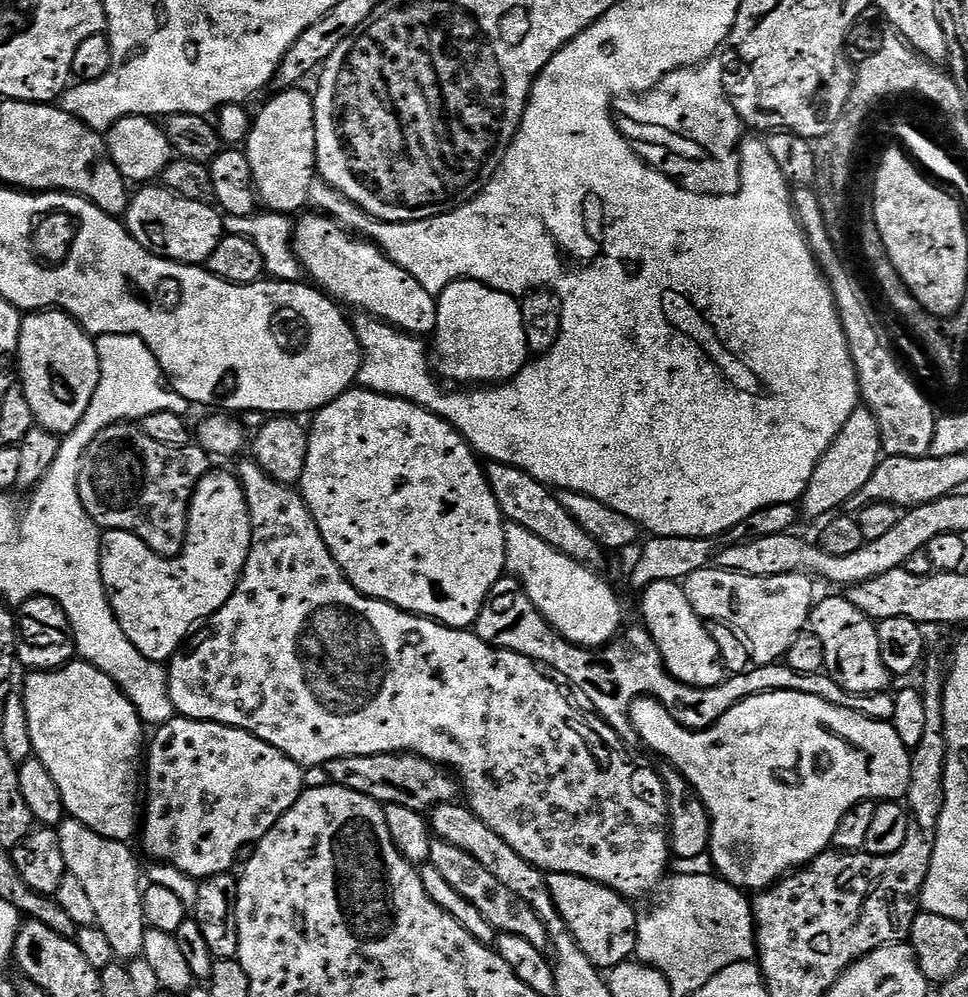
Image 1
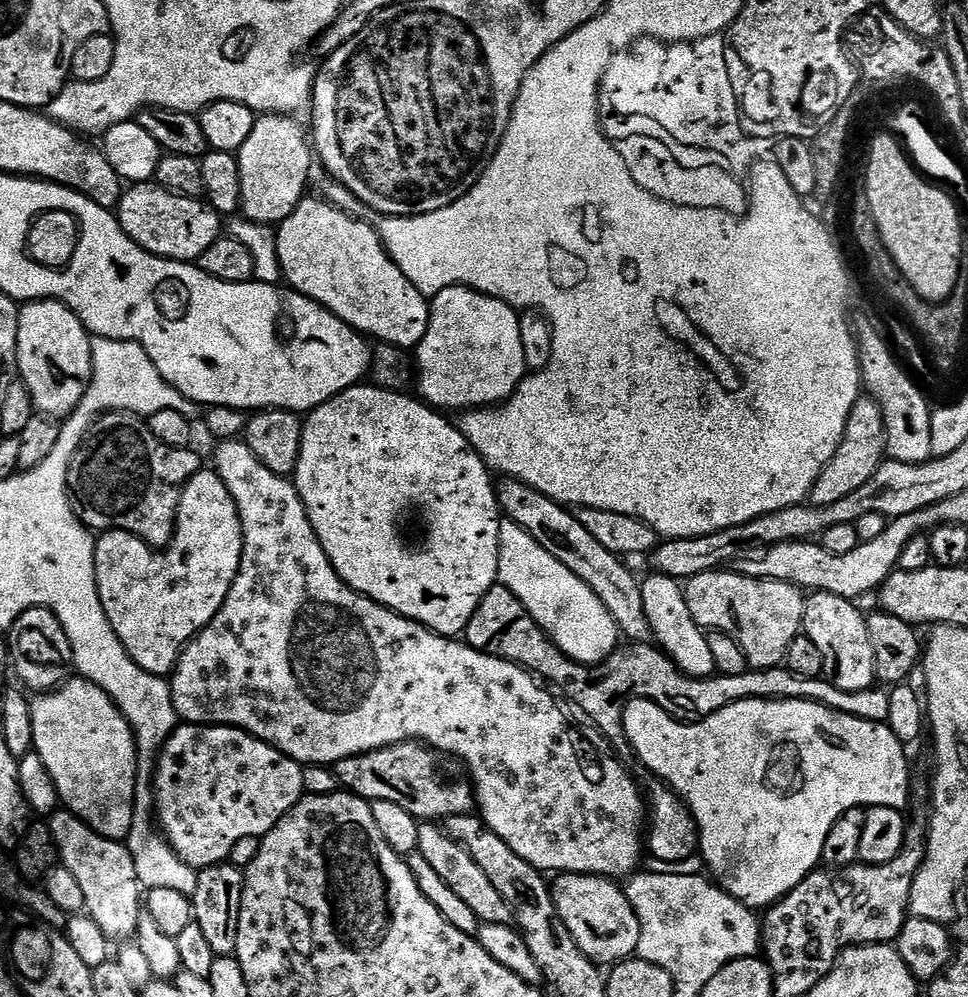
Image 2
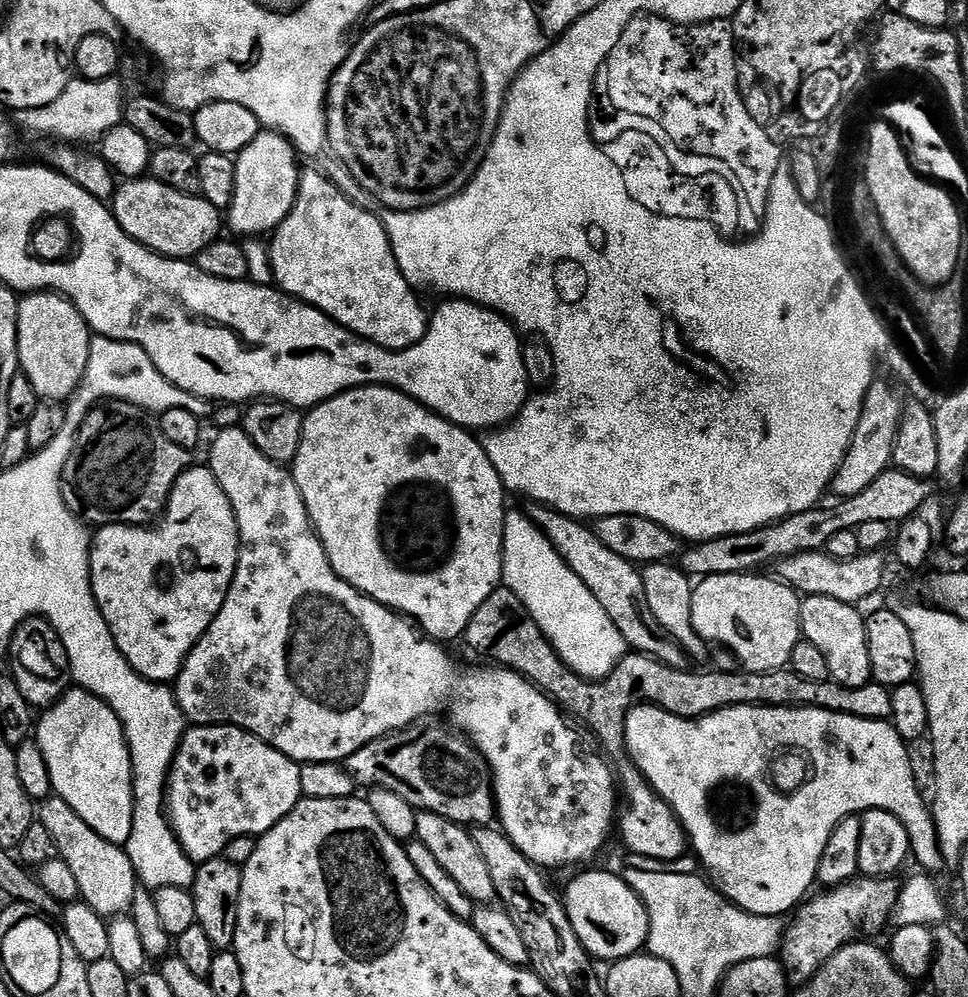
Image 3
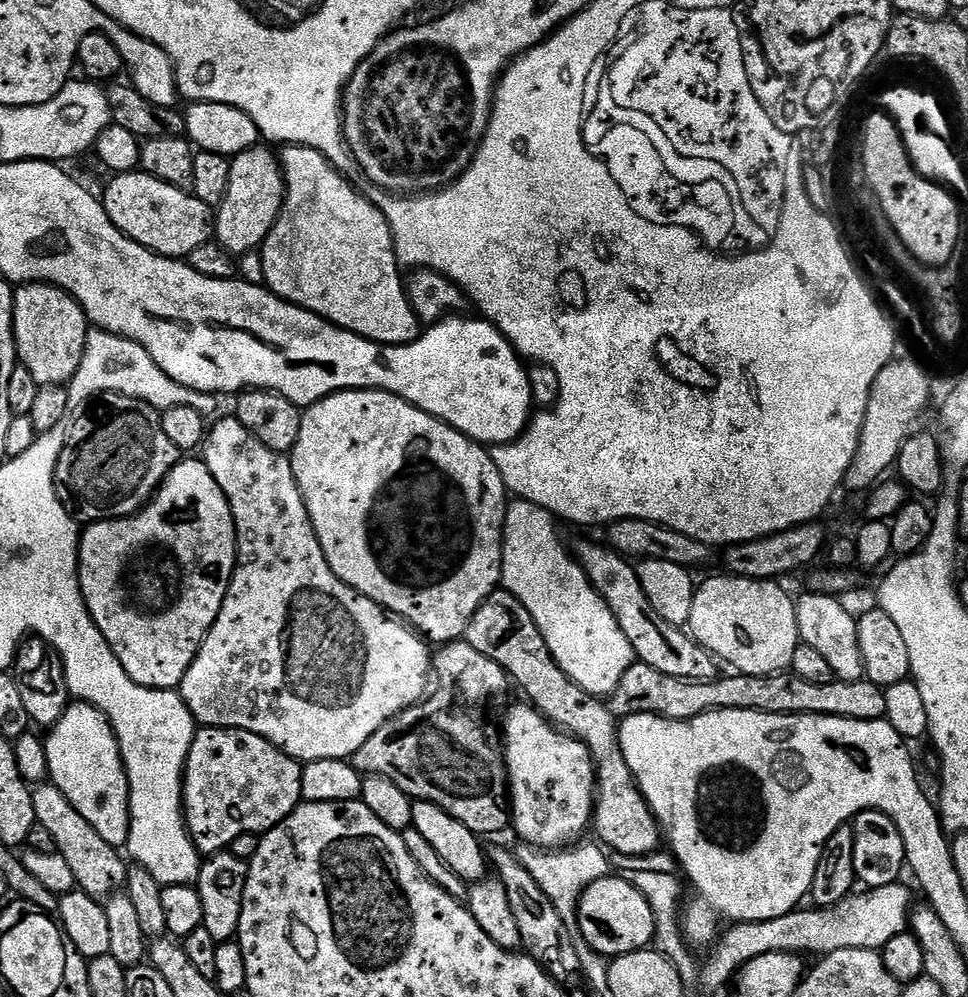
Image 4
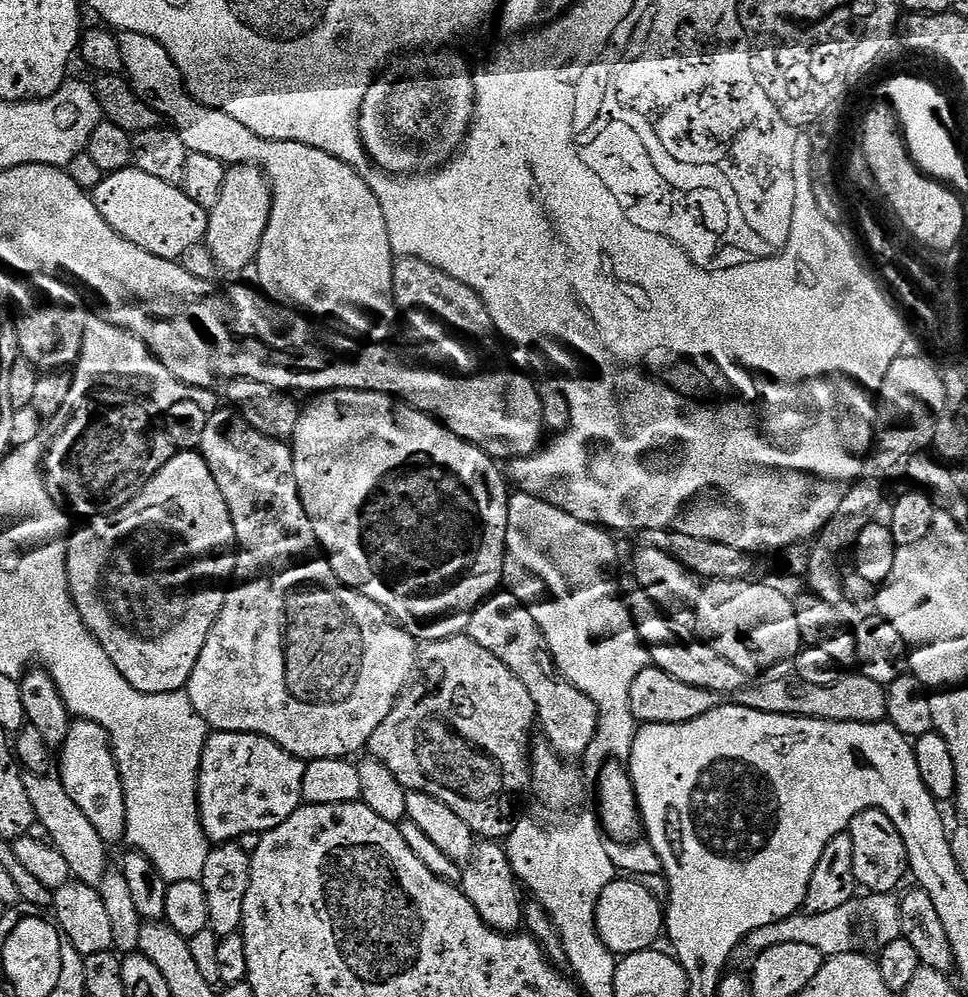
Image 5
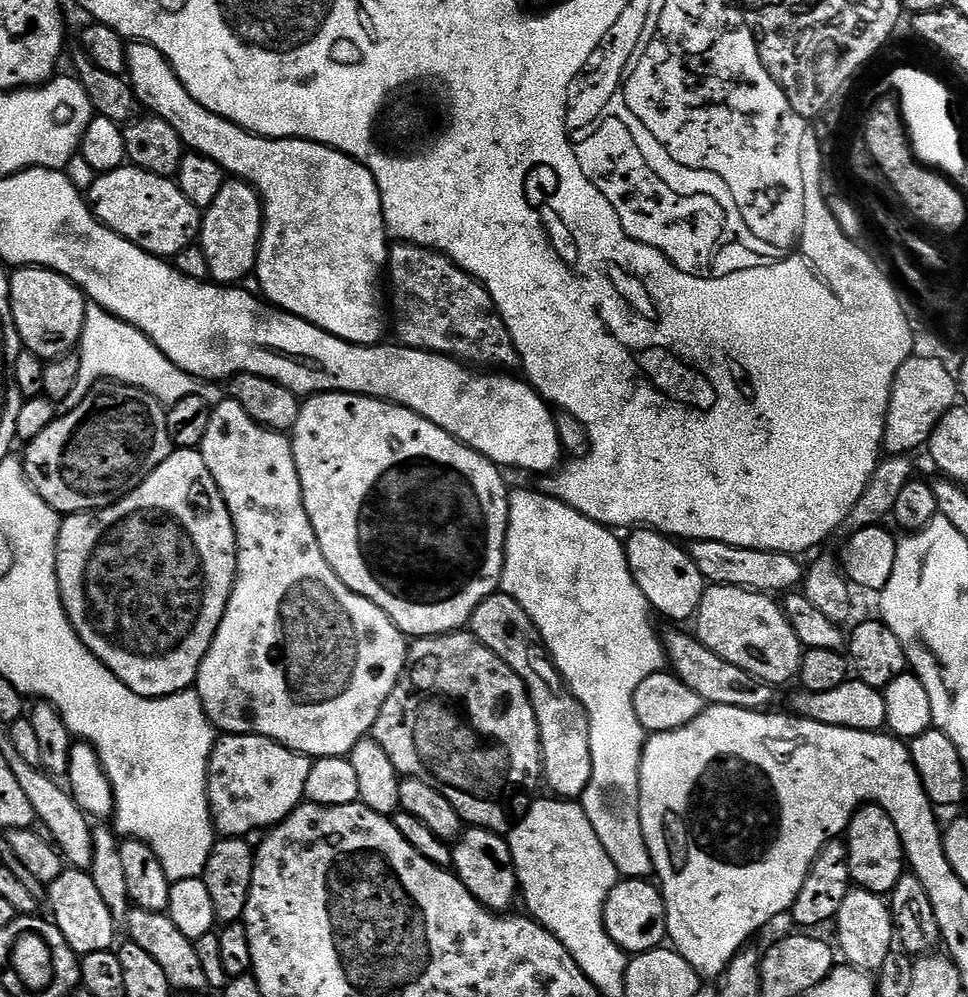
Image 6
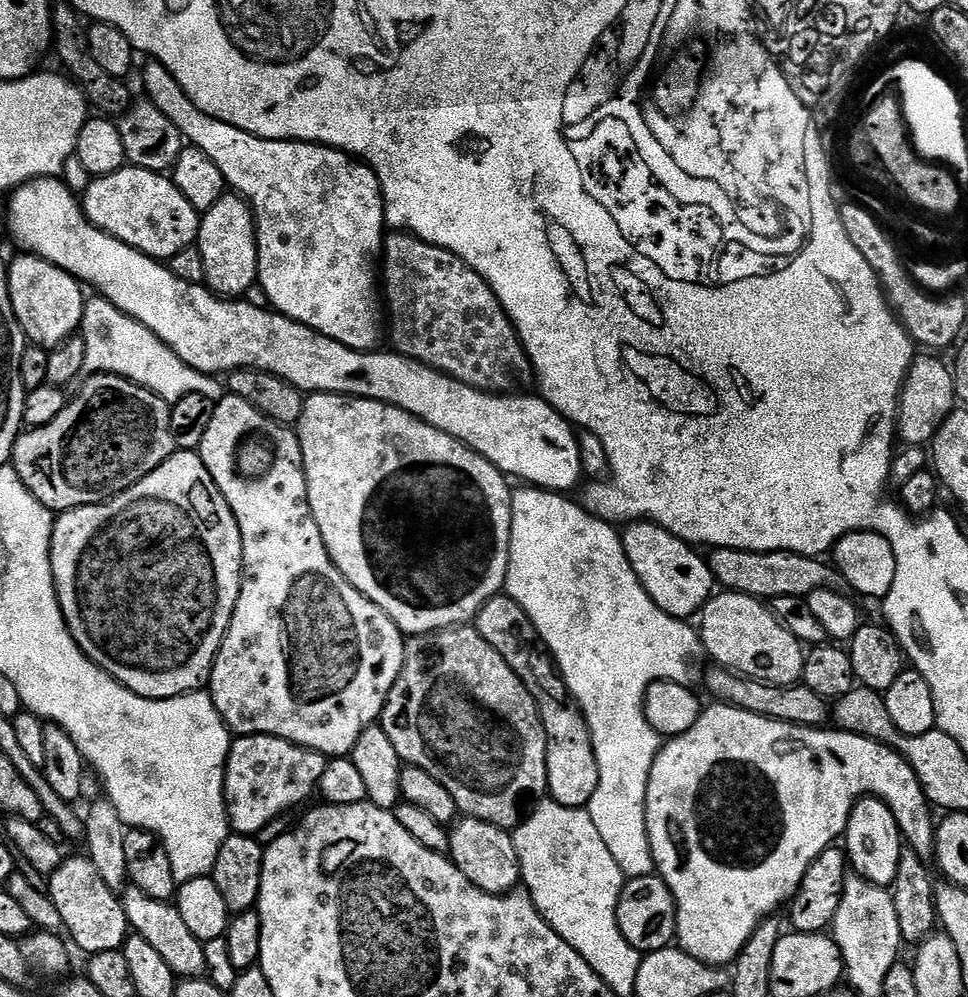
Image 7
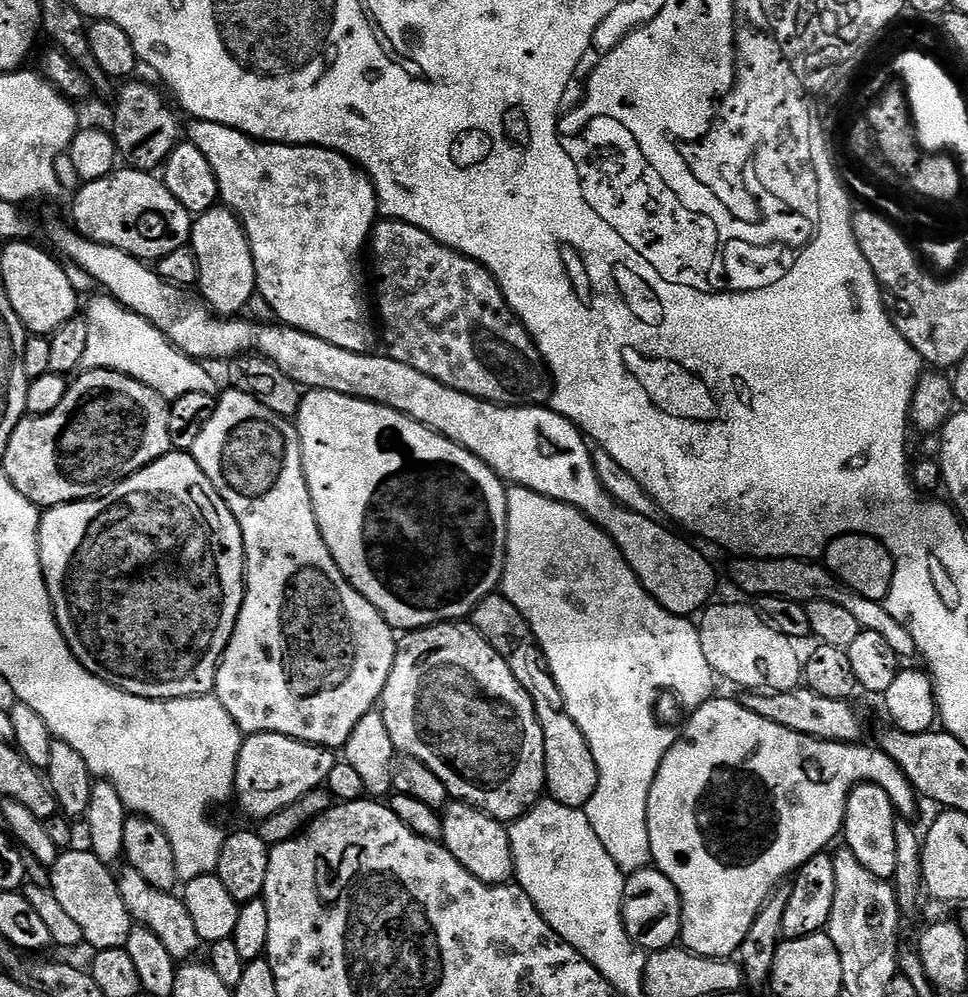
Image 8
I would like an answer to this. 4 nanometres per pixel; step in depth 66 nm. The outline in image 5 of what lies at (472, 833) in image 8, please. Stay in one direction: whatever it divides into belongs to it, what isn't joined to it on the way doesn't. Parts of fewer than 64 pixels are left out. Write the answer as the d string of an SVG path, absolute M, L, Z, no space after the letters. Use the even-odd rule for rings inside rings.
M480 840L472 858L463 865L464 876L458 885L461 892L472 905L474 910L490 926L493 932L516 934L521 931L524 922L525 901L520 900L522 885L517 880L512 864L508 861L508 850L503 843L494 840Z

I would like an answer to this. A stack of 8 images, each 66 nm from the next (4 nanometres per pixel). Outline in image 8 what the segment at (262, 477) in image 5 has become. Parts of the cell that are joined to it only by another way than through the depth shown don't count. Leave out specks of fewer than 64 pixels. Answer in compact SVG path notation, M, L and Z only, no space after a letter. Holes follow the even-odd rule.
M229 387L227 391L219 393L214 418L206 422L202 434L198 434L194 446L190 449L190 455L196 459L198 466L206 474L206 478L210 478L214 490L218 490L218 494L226 502L230 514L234 514L242 530L242 542L244 543L244 571L246 573L244 601L236 619L236 629L218 666L214 695L218 702L222 702L222 706L226 706L226 714L230 714L233 722L240 727L241 733L277 732L286 734L295 740L304 740L308 744L319 744L321 748L340 750L350 738L350 734L354 734L354 726L358 726L358 722L362 722L365 714L379 705L380 695L383 694L386 686L386 678L390 678L390 670L394 666L398 636L383 614L342 574L342 570L334 562L322 538L314 514L314 506L310 502L310 490L306 486L302 446L296 433L295 423L289 417L274 414L274 410L266 410L266 406L262 406L262 402L258 402L258 398L250 394L239 392L234 387Z

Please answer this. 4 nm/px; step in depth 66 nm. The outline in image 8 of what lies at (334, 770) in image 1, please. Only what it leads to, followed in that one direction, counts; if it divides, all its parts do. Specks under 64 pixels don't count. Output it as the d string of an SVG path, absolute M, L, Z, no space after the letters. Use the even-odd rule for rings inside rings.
M445 622L431 624L428 628L405 631L399 637L394 654L394 666L390 670L390 678L386 678L386 686L383 694L380 695L378 708L386 722L390 742L394 742L397 753L413 756L418 758L418 762L430 766L430 770L434 770L434 774L438 774L438 778L442 778L449 797L453 801L474 806L485 812L490 818L501 822L519 820L521 816L525 816L528 811L541 803L546 792L546 750L542 738L542 726L538 722L534 702L530 702L530 694L526 694L526 690L522 690L518 678L514 678L514 674L510 674L510 666L506 666L502 654L498 654L498 650L494 650L494 646L490 646L490 642L486 642L484 635L472 627L471 623Z

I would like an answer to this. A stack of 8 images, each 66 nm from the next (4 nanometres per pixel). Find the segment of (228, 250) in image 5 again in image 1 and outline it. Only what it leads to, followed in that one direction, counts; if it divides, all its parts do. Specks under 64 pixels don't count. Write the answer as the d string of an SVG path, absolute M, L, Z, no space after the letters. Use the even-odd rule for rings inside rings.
M297 86L277 91L277 96L260 113L255 113L252 126L248 129L248 171L252 174L255 195L269 213L299 213L299 208L312 192L312 179L315 181L318 176L314 100L302 89Z

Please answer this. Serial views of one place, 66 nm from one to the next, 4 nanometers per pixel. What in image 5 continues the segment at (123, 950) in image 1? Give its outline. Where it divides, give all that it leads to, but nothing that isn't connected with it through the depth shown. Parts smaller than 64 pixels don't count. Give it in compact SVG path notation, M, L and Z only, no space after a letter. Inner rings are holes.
M24 772L24 785L26 794L30 794L30 806L34 806L36 823L42 829L45 828L47 839L59 850L62 858L66 858L66 866L70 866L73 877L79 883L99 885L100 879L104 877L106 865L104 865L104 855L110 852L109 845L90 826L90 818L74 806L74 798L66 794L62 782L51 775L36 776L33 772Z

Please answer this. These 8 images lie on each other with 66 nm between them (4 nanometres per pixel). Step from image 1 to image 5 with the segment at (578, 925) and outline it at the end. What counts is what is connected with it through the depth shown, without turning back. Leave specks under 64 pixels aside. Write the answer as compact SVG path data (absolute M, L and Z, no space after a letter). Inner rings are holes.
M617 878L602 890L602 898L596 903L596 932L602 942L623 958L635 952L646 952L653 947L656 939L661 939L666 928L666 912L661 897L650 894L636 878Z

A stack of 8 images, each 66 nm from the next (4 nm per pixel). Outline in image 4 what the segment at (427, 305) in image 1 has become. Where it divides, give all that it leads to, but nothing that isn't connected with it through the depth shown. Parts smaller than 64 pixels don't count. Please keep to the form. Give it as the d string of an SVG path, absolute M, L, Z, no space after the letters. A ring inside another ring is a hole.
M288 146L279 153L278 159L284 169L284 205L280 211L280 219L270 230L270 234L264 239L262 245L262 257L264 259L264 281L269 292L279 296L282 300L288 300L292 304L297 304L300 308L310 310L318 314L323 320L329 320L331 324L337 324L340 328L345 328L348 332L358 334L367 340L373 340L375 344L411 344L422 334L422 321L414 314L414 310L408 301L406 291L406 280L402 273L401 265L396 259L394 242L392 241L392 231L378 206L371 204L364 197L363 191L344 179L343 174L334 170L334 166L318 150L313 148L302 148L299 146Z

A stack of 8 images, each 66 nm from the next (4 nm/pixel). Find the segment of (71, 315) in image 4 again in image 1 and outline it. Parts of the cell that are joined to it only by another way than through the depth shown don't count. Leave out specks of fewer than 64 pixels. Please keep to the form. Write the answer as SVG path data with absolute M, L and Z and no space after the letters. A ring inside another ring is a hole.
M45 310L42 312L33 312L25 315L20 322L20 345L16 351L16 359L18 361L18 386L23 390L26 402L30 404L30 410L36 419L39 427L45 428L47 432L51 432L53 436L63 438L74 430L74 426L78 426L78 422L82 422L82 414L86 414L86 406L90 406L90 398L94 398L94 390L98 390L98 382L100 381L100 363L98 362L98 354L96 353L96 340L89 336L71 317L65 315L59 310Z

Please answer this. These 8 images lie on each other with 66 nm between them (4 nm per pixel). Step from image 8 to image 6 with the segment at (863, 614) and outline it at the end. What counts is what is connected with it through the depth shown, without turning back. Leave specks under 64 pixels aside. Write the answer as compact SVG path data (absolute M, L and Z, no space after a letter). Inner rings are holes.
M693 540L687 545L687 550L709 585L749 588L752 592L765 594L788 594L799 589L806 576L805 565L800 565L795 555L786 552L754 550L713 540Z

